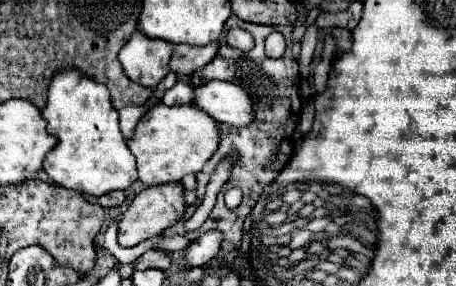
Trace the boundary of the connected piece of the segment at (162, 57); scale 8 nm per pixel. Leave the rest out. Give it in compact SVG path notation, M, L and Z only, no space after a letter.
M135 30L129 42L119 52L119 62L125 74L141 86L157 86L169 74L169 58L173 44L165 40L149 40Z

